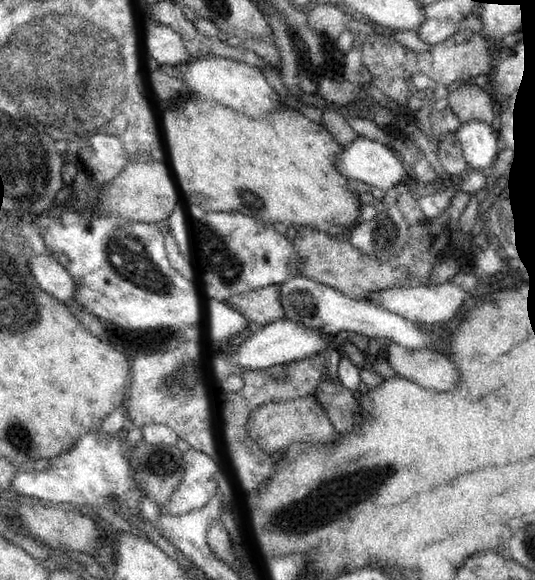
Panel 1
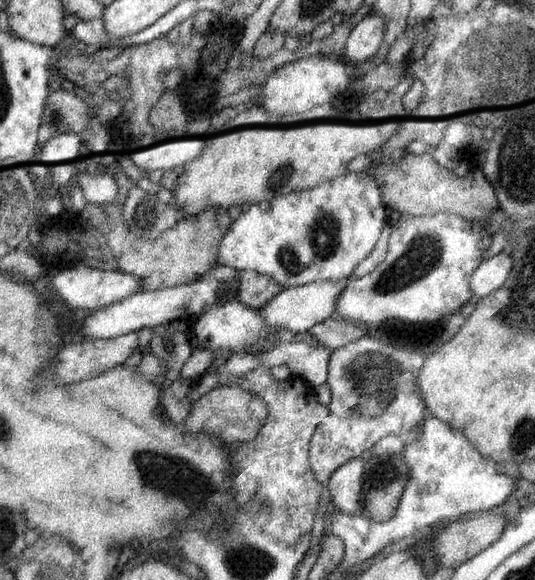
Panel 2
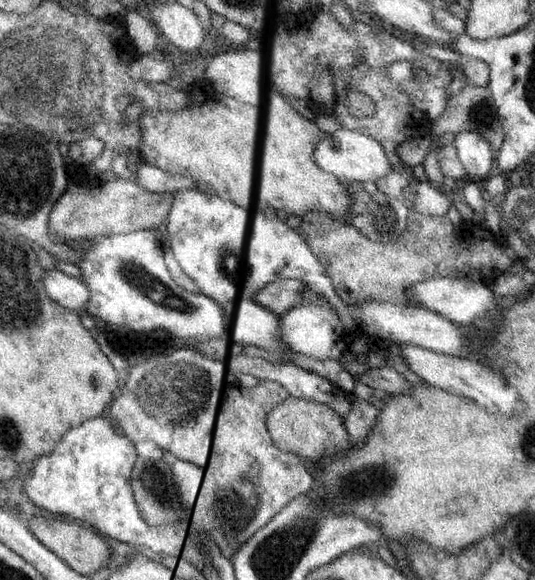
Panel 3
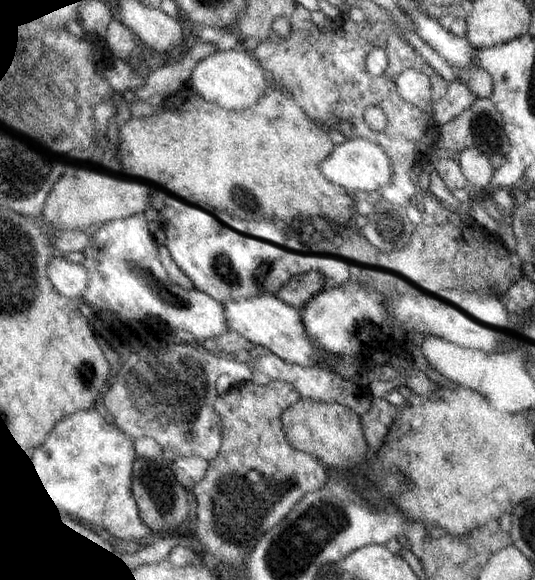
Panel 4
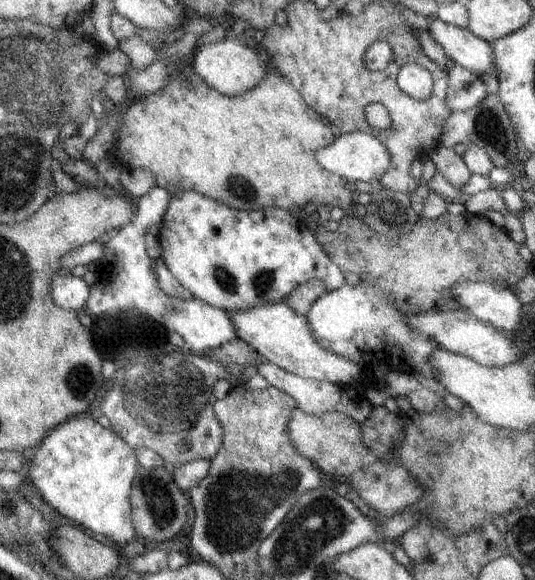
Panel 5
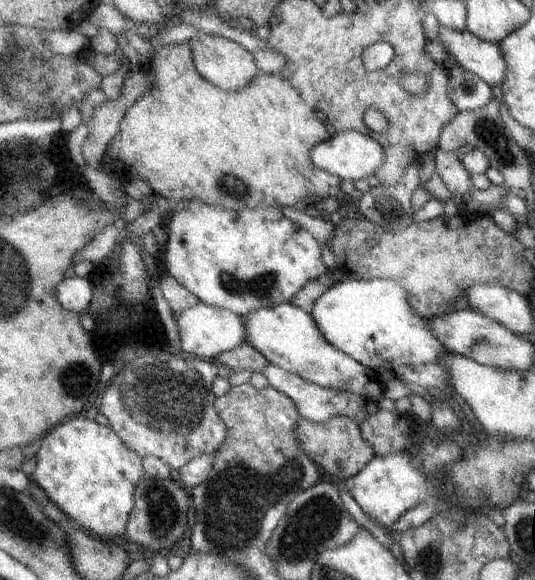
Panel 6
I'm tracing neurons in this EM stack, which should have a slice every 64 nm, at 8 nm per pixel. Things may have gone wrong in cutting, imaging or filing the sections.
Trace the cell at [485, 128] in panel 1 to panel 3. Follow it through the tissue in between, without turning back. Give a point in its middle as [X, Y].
[474, 153]

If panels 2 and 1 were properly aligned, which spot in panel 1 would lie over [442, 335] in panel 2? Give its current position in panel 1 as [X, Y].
[113, 340]

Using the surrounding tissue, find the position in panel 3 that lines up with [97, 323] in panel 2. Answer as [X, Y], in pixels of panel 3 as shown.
[435, 335]

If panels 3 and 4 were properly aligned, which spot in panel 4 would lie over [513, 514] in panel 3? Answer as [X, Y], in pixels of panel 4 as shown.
[521, 504]

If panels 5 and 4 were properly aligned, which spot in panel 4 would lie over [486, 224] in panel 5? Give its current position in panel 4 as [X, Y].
[483, 232]

